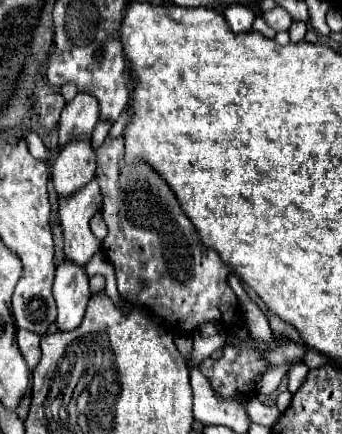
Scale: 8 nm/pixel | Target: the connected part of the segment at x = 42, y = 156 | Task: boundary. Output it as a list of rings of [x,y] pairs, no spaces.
[[[28,133],[26,135],[26,139],[28,139],[28,149],[30,149],[30,153],[36,157],[36,159],[40,159],[40,161],[46,161],[48,157],[50,157],[50,149],[40,141],[40,137],[36,135],[36,133]]]

